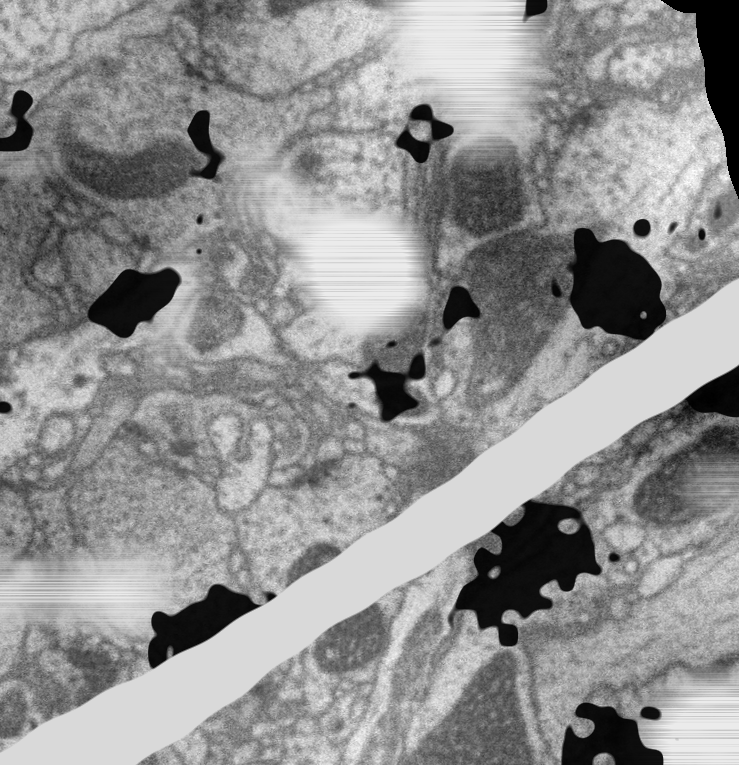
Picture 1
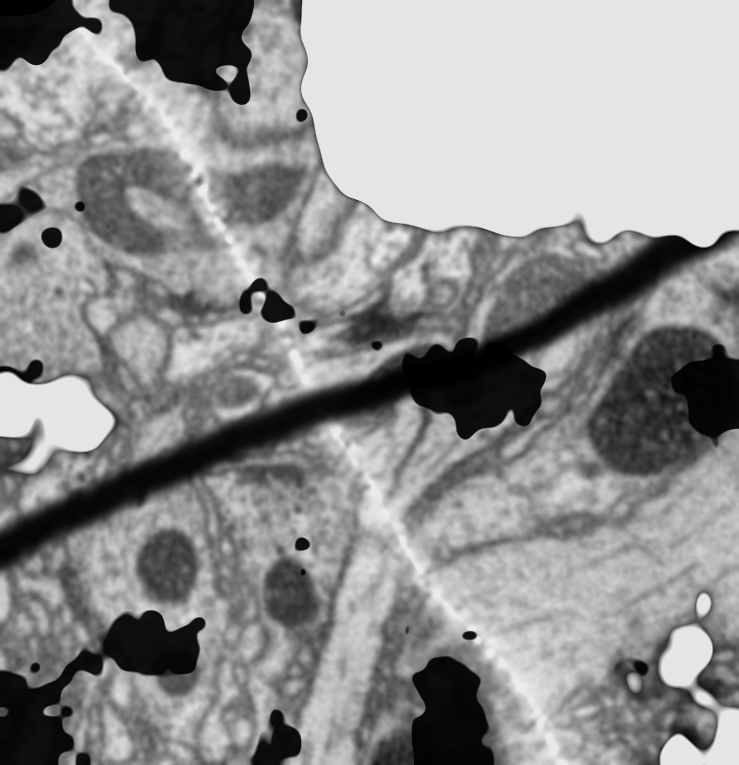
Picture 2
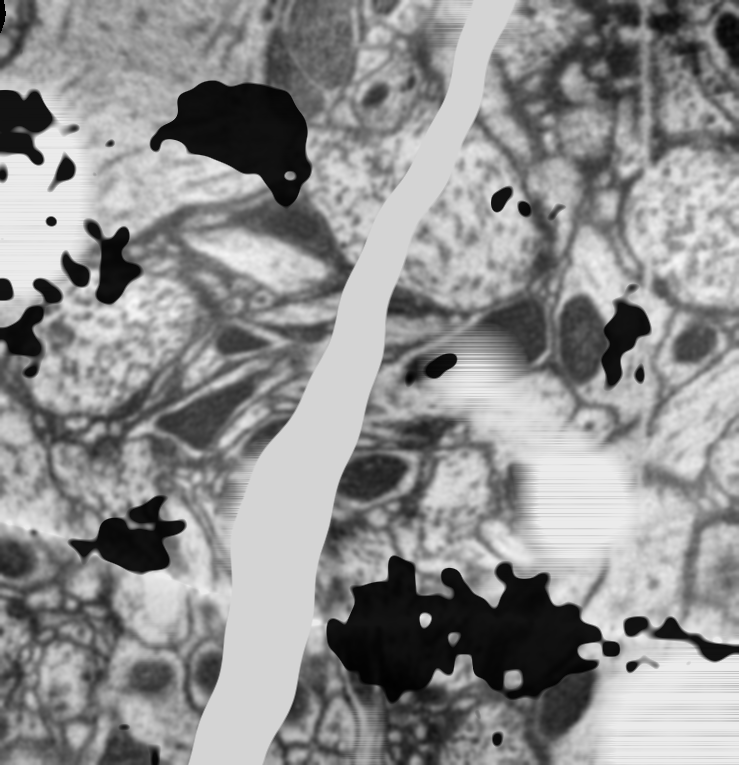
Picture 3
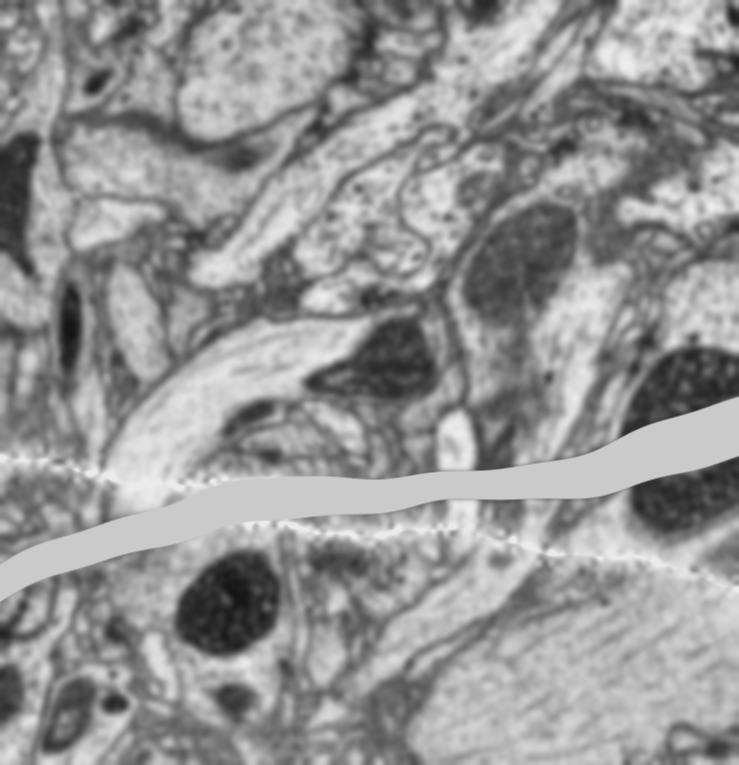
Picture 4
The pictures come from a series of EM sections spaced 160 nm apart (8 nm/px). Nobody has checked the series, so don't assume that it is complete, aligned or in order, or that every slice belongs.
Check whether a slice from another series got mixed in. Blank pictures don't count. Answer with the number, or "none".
3

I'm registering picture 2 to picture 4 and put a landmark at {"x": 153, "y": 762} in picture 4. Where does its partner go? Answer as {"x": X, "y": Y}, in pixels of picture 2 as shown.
{"x": 107, "y": 741}

